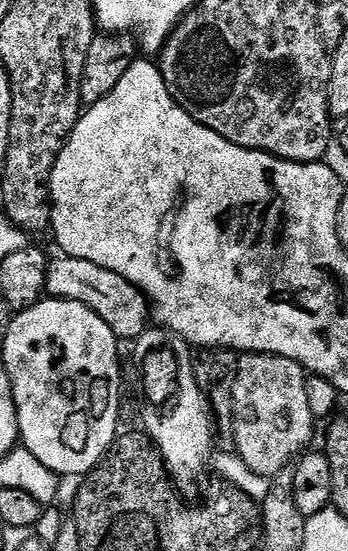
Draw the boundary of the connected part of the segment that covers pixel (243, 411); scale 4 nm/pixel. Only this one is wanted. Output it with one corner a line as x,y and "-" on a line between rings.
244,353
238,359
232,384
233,450
253,472
274,479
310,444
317,419
309,408
307,377
299,363
276,354

